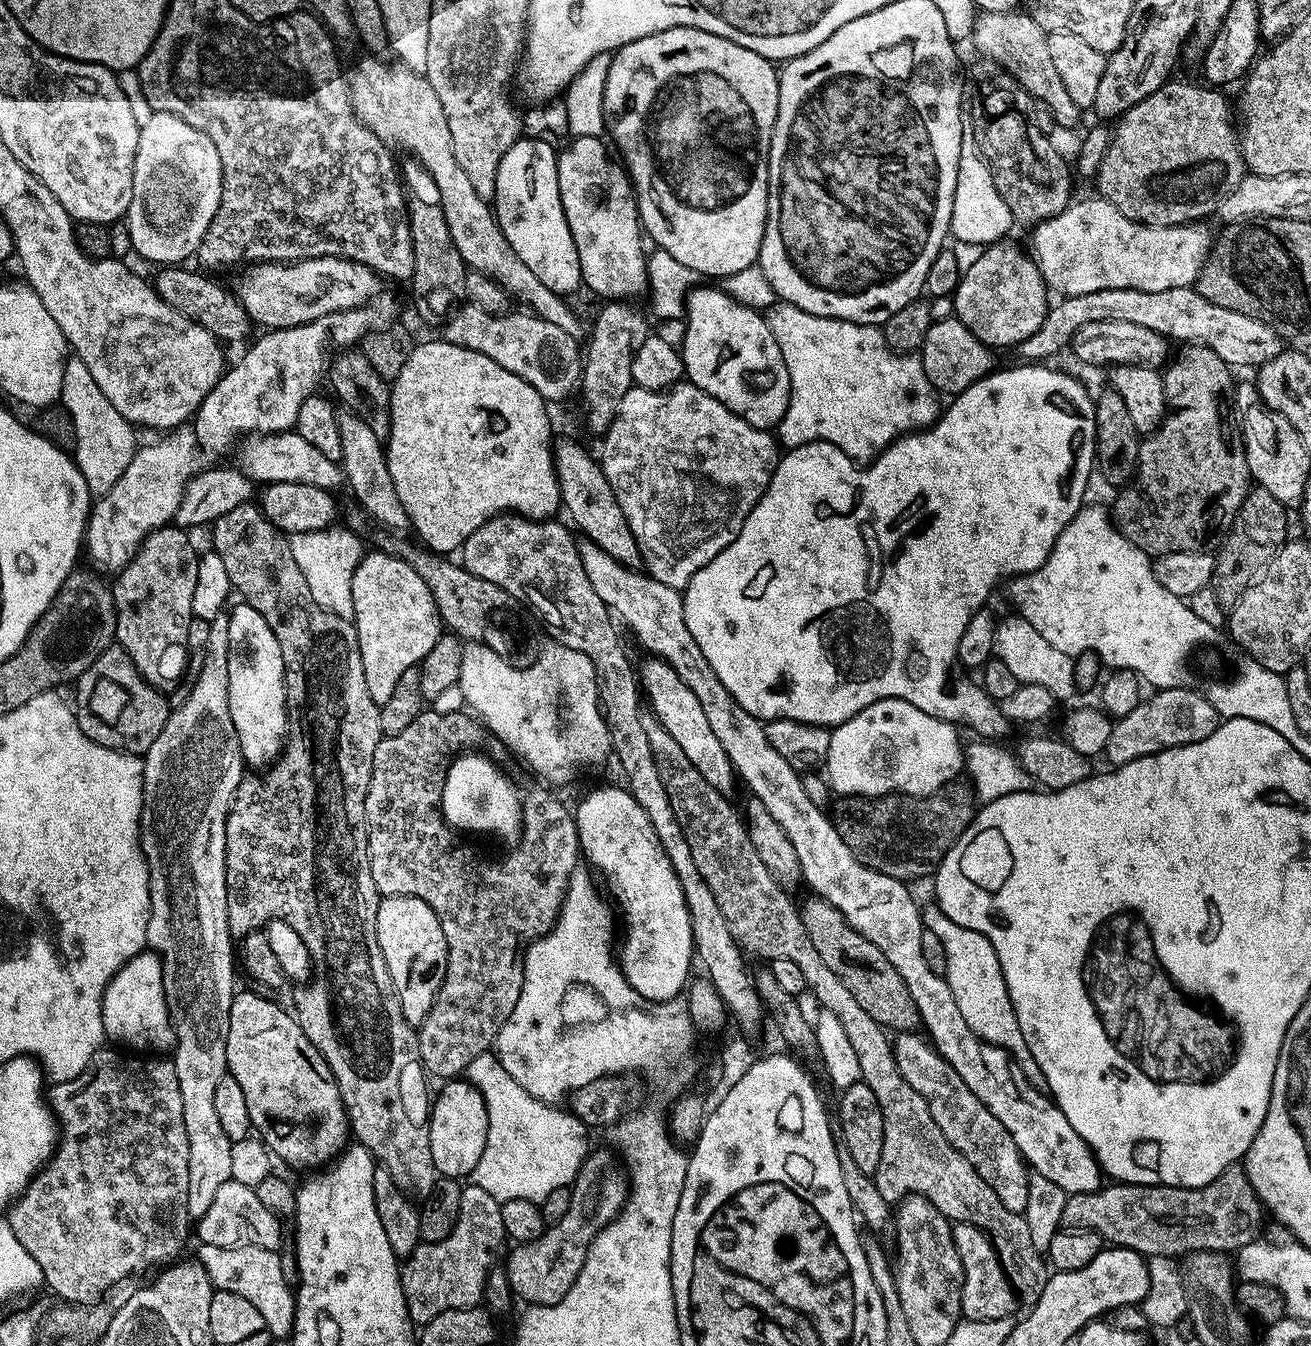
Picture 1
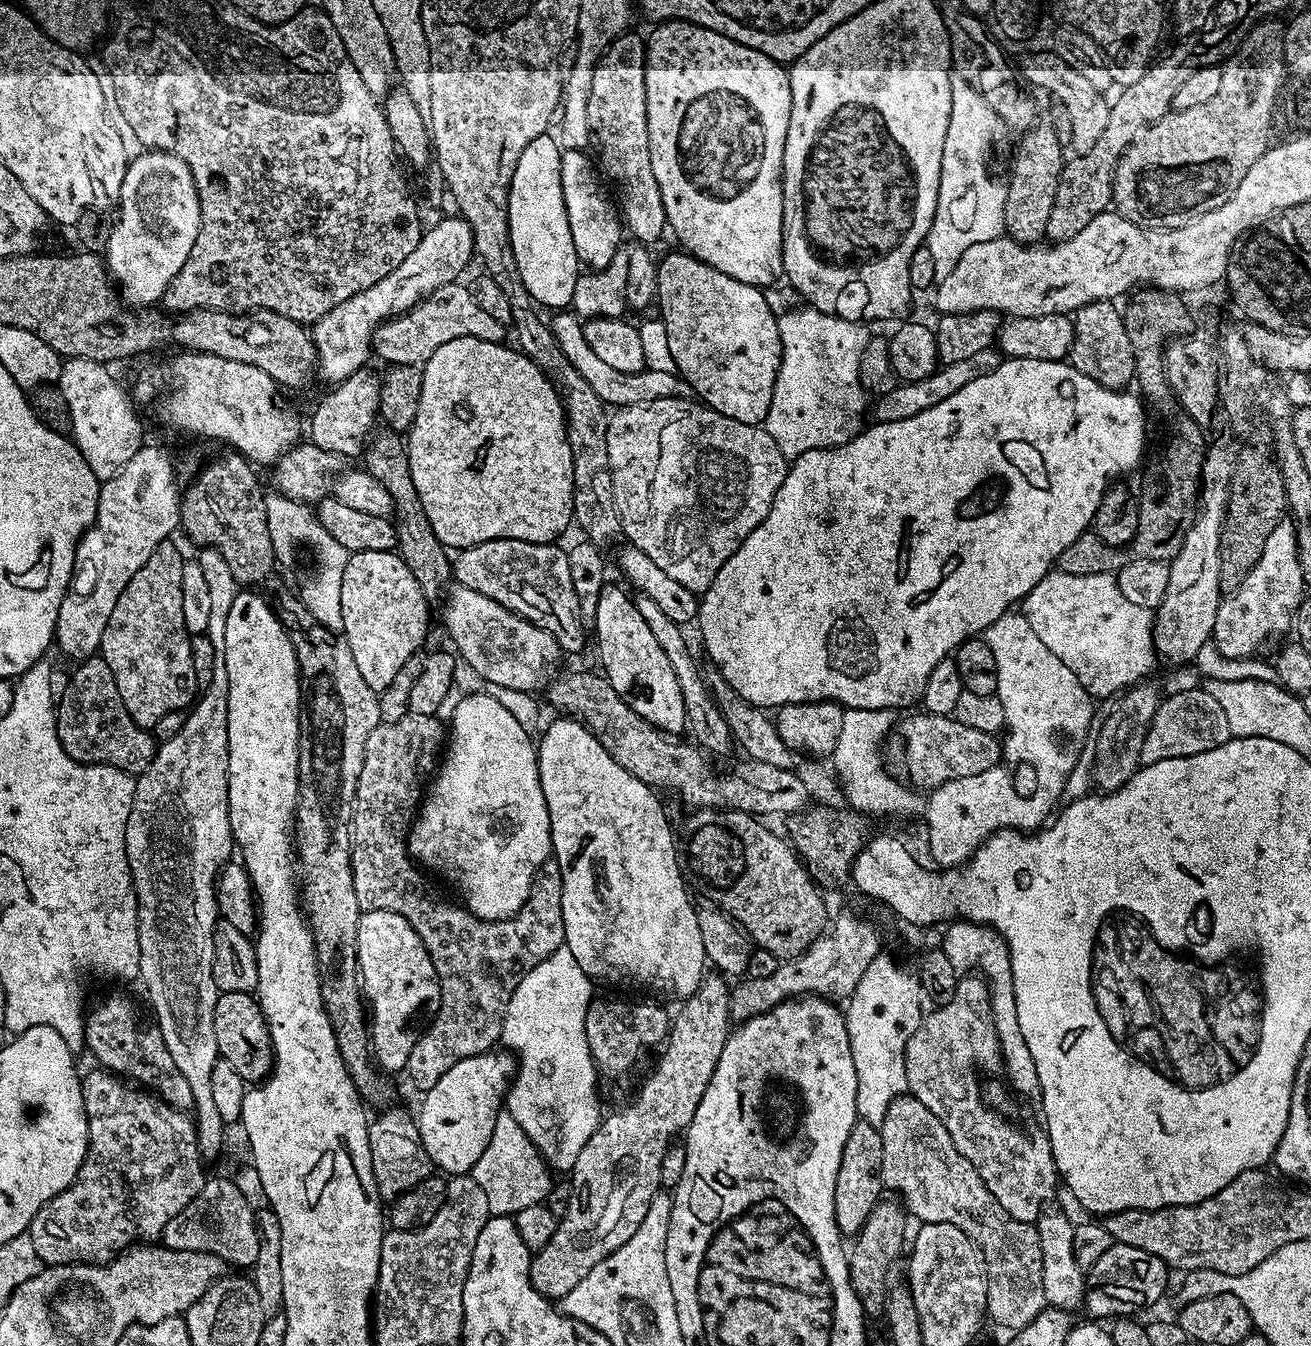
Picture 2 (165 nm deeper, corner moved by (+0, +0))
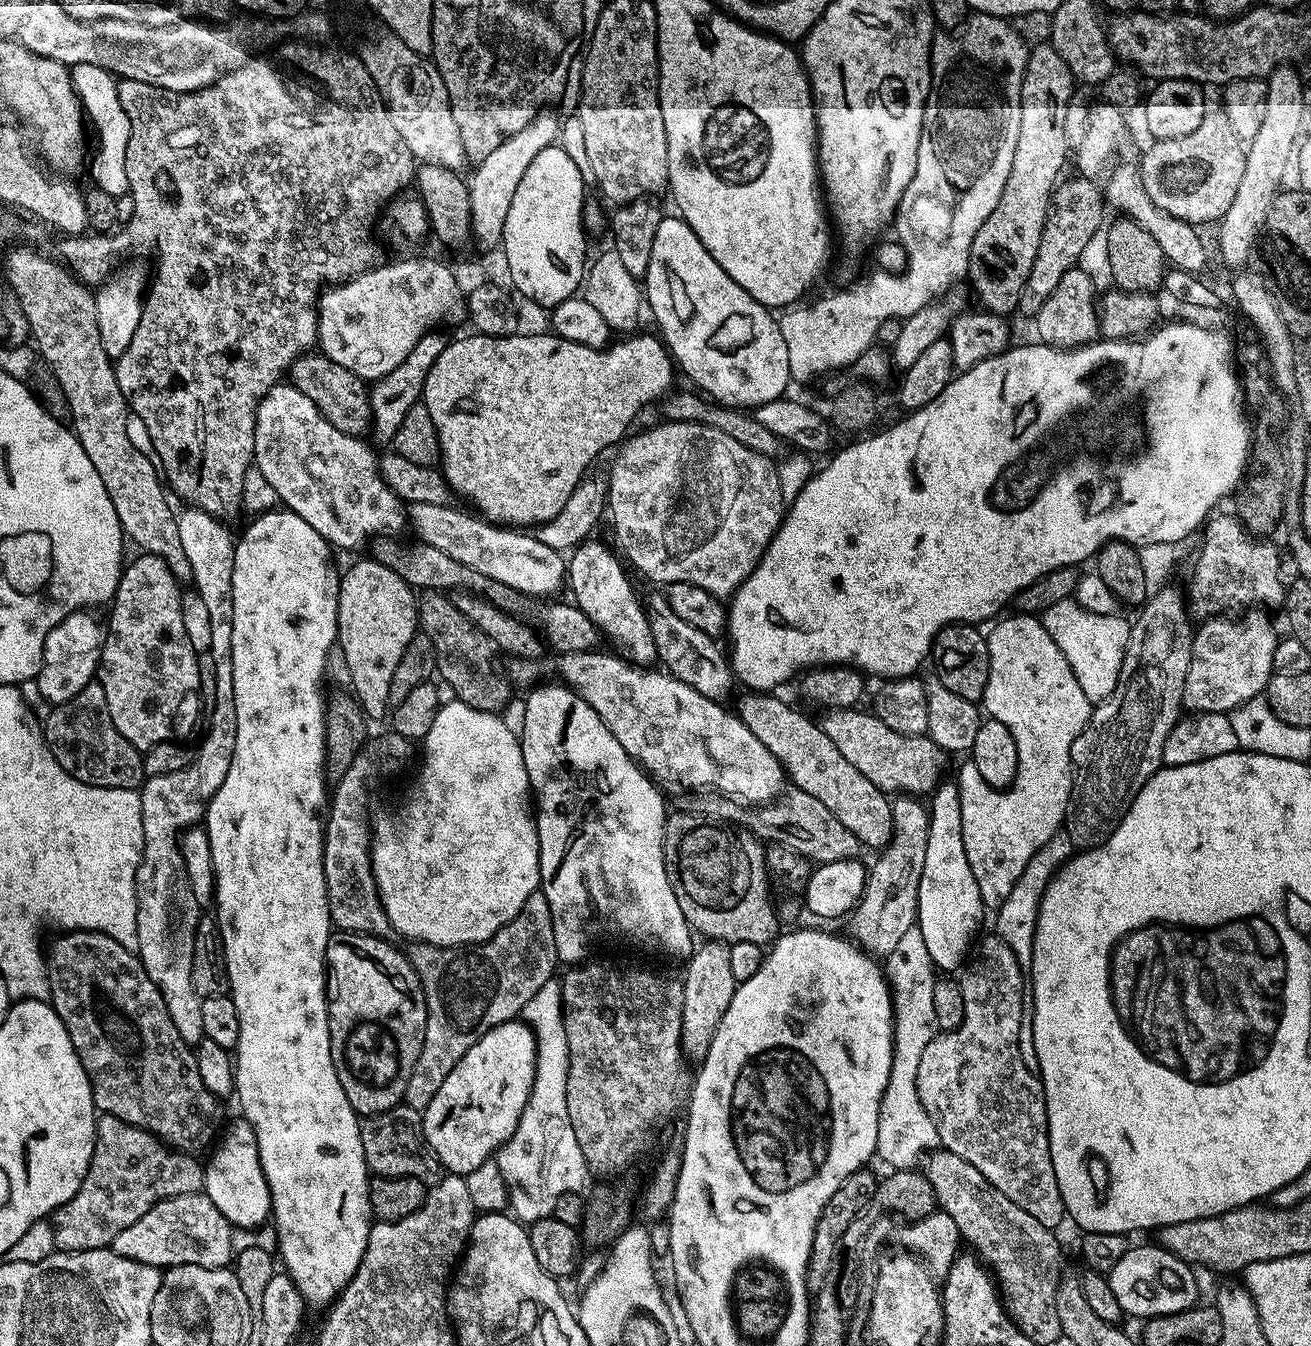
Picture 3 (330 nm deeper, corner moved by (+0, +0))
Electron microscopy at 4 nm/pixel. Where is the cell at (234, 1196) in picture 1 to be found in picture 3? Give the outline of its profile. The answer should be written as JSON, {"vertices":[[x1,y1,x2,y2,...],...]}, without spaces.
{"vertices":[[203,1191,168,1196,158,1202,134,1226,126,1226,118,1238,111,1242,112,1251,131,1260,149,1264,161,1270,175,1268,177,1264,193,1264,207,1268,226,1268,233,1263,234,1253,230,1236,232,1224,210,1202]]}

